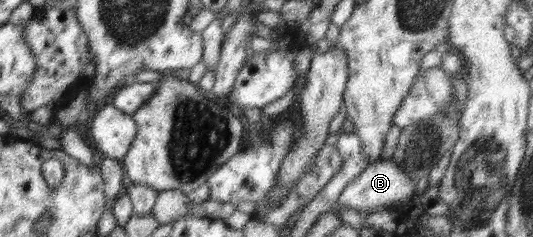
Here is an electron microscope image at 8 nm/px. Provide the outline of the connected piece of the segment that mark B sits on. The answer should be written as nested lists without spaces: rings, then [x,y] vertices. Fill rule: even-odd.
[[[380,159],[370,163],[338,197],[336,203],[340,203],[344,208],[356,209],[360,212],[368,211],[376,207],[393,205],[402,207],[415,192],[417,183],[410,180],[407,174],[391,159]]]

